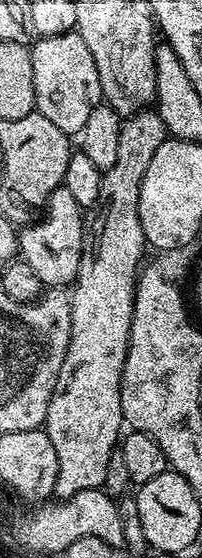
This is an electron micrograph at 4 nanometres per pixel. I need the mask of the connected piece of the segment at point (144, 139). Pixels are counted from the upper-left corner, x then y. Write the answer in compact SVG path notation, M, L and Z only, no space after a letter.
M144 110L126 117L117 137L117 158L103 172L97 202L85 216L81 262L69 288L71 341L49 398L45 425L49 442L57 450L54 495L59 498L100 487L109 454L121 440L119 428L124 427L124 422L119 387L127 357L135 284L144 263L139 191L149 161L157 154L157 146L168 138L165 122L161 122L158 112Z

